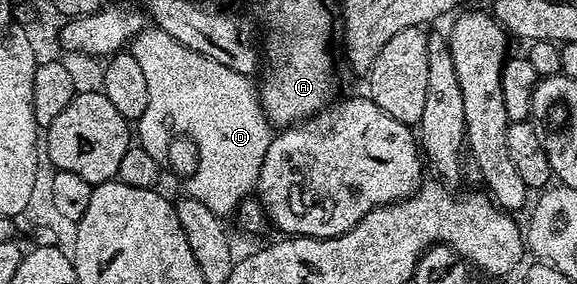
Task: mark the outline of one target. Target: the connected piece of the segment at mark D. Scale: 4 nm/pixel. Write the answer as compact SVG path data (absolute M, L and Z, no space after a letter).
M151 25L139 31L130 50L146 76L146 113L134 127L138 146L150 157L164 161L172 135L189 135L196 142L200 160L188 179L187 194L218 216L233 214L255 192L262 157L266 157L274 134L253 80L186 49L170 33Z

